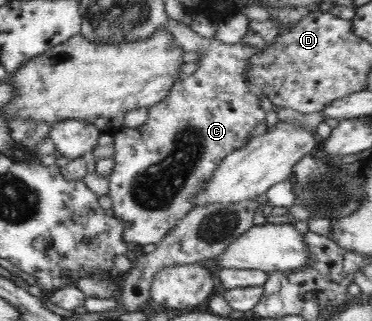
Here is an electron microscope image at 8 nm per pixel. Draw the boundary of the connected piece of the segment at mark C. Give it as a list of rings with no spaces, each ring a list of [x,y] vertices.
[[[170,17],[168,18],[168,24],[166,24],[166,26],[169,29],[169,32],[174,35],[175,43],[184,52],[197,52],[199,54],[199,58],[196,59],[198,68],[193,74],[190,74],[190,76],[182,76],[174,81],[166,99],[162,100],[162,102],[158,102],[158,104],[149,109],[149,118],[146,120],[146,123],[142,124],[139,128],[120,128],[120,130],[116,130],[113,134],[114,149],[116,149],[116,152],[114,152],[114,157],[112,158],[112,160],[114,160],[114,170],[112,170],[112,174],[109,176],[110,190],[108,194],[112,199],[114,211],[113,218],[122,224],[127,224],[126,230],[124,230],[124,234],[122,234],[122,239],[124,239],[126,244],[134,243],[142,246],[148,244],[157,246],[167,236],[170,232],[169,230],[174,228],[174,226],[179,223],[179,220],[182,220],[188,212],[196,207],[195,204],[193,204],[193,196],[198,191],[204,190],[204,186],[206,186],[205,183],[214,176],[214,170],[218,168],[218,164],[220,164],[226,156],[232,154],[232,152],[247,146],[248,141],[250,141],[251,138],[251,132],[256,128],[259,122],[263,122],[266,118],[266,113],[260,108],[261,100],[247,89],[247,82],[244,77],[246,60],[257,52],[256,47],[250,46],[242,41],[234,44],[224,44],[218,41],[216,37],[202,37],[194,30],[190,29],[190,25],[178,22]]]

